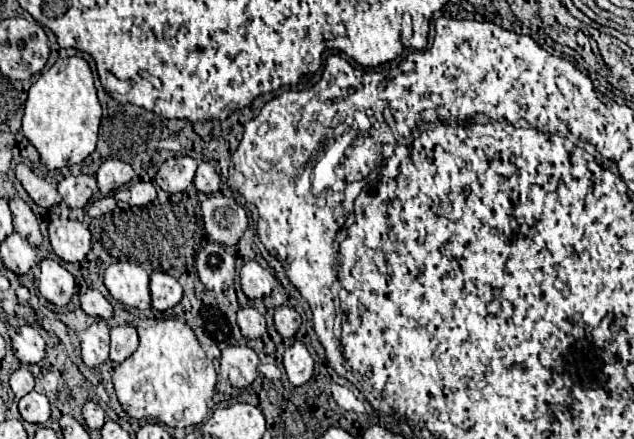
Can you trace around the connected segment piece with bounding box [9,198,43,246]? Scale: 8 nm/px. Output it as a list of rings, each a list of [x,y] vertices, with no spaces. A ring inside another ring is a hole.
[[[11,198],[9,200],[9,208],[13,212],[13,224],[15,224],[15,232],[21,234],[29,244],[39,246],[43,242],[41,230],[39,230],[39,222],[35,218],[35,214],[31,212],[31,208],[21,200],[21,198]]]

